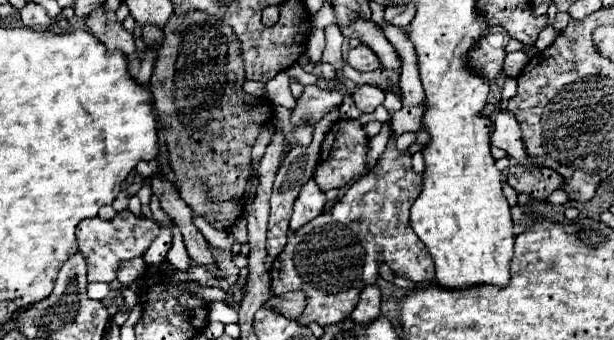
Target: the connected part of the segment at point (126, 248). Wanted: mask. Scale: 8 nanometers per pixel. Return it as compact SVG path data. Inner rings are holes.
M129 210L119 212L111 222L105 222L101 218L83 220L83 224L79 224L77 244L79 244L79 252L83 254L87 262L87 280L89 282L113 282L119 264L141 256L157 236L159 236L157 222L149 218L135 218L135 214Z

